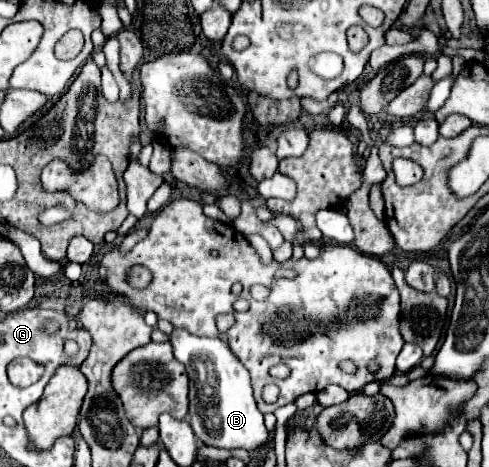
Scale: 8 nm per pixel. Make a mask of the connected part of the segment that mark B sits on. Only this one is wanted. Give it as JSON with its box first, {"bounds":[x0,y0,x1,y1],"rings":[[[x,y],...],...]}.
{"bounds":[170,329,270,451],"rings":[[[174,329],[170,335],[170,343],[174,347],[176,359],[186,367],[190,377],[190,427],[194,435],[210,447],[218,449],[244,449],[258,451],[268,445],[270,433],[264,425],[264,415],[256,407],[250,373],[240,361],[236,361],[234,353],[224,345],[224,341],[210,337],[196,337],[186,329]]]}

